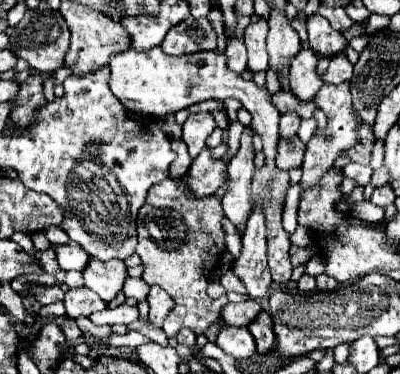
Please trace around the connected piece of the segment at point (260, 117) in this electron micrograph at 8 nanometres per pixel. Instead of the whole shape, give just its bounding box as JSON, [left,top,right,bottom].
[110,47,280,169]

